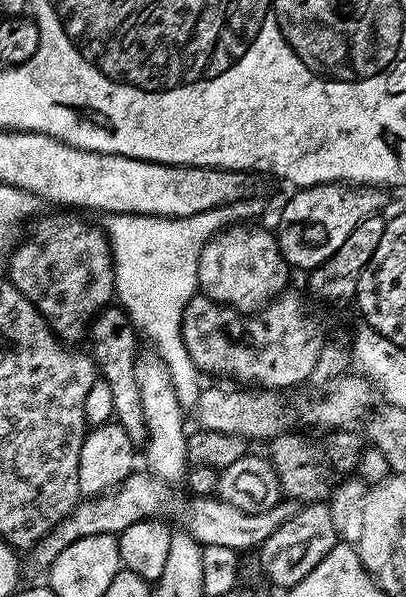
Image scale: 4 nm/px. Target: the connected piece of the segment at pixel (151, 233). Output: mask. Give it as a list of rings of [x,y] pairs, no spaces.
[[[246,196],[230,205],[212,207],[187,218],[157,218],[155,214],[111,214],[104,222],[114,259],[114,293],[134,324],[135,331],[151,342],[153,351],[168,368],[179,406],[193,409],[201,399],[202,378],[184,346],[184,308],[198,288],[198,257],[213,232],[239,220],[254,220],[262,210],[258,198]]]

